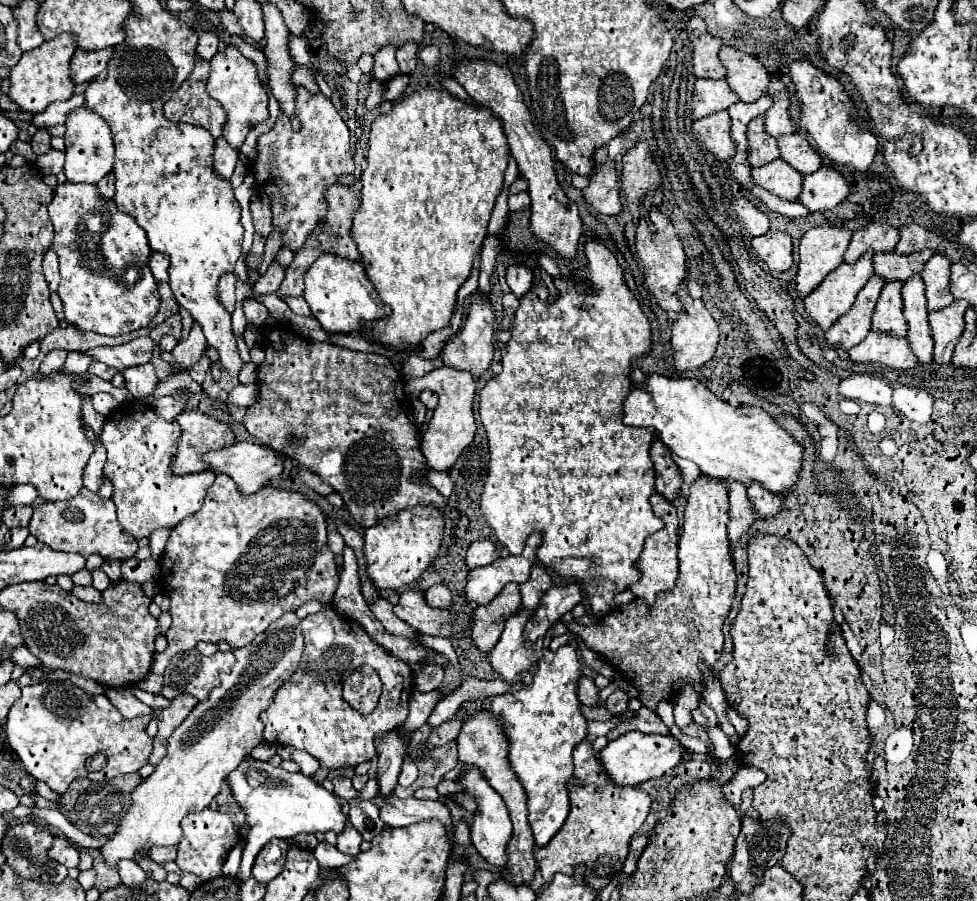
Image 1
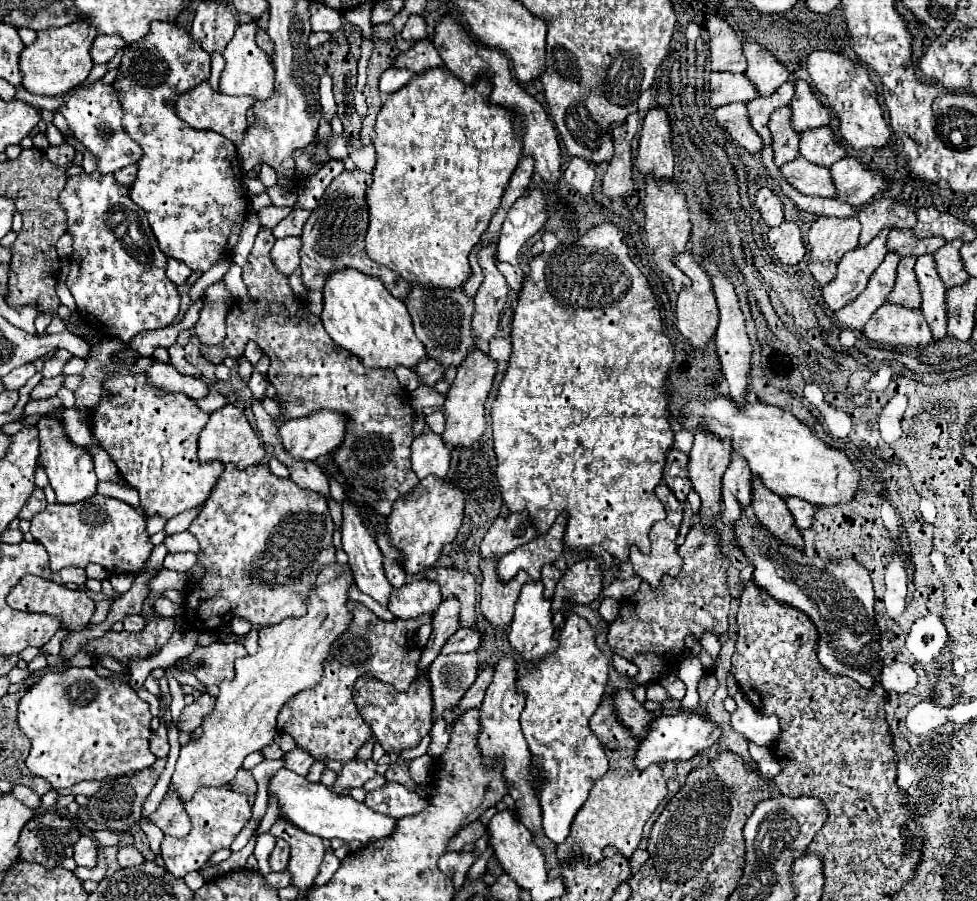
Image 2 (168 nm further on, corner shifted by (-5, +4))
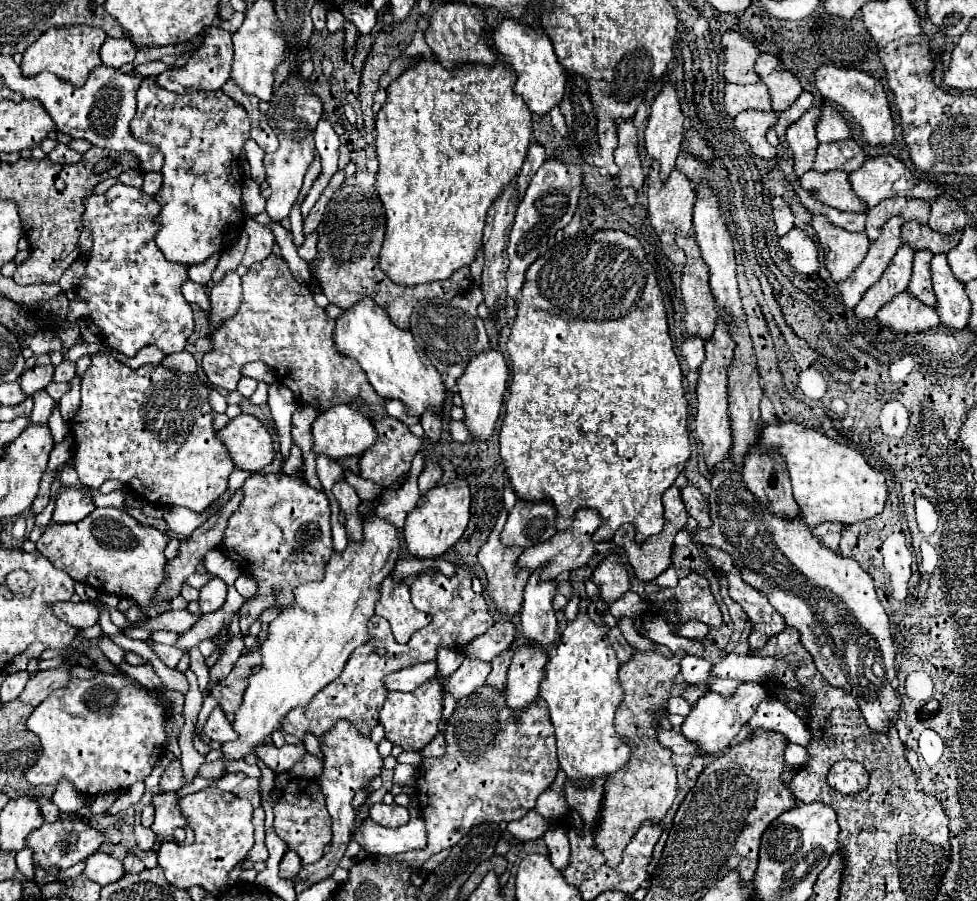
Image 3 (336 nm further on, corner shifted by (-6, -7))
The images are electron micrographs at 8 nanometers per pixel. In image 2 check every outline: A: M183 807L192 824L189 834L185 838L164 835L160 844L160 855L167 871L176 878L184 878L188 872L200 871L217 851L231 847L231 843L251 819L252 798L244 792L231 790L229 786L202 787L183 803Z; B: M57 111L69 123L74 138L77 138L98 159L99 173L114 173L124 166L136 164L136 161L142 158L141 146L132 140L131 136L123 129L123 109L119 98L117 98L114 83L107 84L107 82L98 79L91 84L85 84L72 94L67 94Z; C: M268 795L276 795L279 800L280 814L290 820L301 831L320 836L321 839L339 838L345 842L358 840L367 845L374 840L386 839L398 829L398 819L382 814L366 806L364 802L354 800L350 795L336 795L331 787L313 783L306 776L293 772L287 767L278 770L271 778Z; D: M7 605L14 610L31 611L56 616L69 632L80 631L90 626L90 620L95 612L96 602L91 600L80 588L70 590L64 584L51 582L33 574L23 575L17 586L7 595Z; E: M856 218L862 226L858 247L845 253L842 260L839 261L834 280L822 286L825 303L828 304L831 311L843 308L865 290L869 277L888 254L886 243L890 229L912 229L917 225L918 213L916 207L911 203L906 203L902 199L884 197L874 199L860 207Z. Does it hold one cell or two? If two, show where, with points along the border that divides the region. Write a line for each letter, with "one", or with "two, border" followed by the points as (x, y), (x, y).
A: one
B: one
C: one
D: one
E: two, border (890, 228), (883, 227), (869, 241), (858, 247)

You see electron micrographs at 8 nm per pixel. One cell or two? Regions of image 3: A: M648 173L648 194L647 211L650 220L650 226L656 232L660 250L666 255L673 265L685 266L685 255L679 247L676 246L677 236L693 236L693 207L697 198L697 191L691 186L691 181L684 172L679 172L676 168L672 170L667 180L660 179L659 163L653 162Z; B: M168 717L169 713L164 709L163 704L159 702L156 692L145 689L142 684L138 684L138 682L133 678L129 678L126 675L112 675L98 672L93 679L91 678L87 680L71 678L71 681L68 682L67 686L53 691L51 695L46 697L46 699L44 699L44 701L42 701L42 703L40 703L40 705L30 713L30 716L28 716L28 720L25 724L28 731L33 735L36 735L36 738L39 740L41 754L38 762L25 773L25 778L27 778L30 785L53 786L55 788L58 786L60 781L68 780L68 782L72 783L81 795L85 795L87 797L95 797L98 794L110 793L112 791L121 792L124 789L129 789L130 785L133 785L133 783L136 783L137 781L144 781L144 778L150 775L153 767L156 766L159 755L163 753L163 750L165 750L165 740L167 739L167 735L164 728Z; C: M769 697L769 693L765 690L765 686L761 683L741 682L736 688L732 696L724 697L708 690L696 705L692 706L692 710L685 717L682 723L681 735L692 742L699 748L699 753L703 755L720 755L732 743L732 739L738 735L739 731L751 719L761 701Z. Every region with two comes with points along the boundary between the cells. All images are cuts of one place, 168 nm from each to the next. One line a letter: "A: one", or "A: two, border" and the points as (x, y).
A: one
B: one
C: one

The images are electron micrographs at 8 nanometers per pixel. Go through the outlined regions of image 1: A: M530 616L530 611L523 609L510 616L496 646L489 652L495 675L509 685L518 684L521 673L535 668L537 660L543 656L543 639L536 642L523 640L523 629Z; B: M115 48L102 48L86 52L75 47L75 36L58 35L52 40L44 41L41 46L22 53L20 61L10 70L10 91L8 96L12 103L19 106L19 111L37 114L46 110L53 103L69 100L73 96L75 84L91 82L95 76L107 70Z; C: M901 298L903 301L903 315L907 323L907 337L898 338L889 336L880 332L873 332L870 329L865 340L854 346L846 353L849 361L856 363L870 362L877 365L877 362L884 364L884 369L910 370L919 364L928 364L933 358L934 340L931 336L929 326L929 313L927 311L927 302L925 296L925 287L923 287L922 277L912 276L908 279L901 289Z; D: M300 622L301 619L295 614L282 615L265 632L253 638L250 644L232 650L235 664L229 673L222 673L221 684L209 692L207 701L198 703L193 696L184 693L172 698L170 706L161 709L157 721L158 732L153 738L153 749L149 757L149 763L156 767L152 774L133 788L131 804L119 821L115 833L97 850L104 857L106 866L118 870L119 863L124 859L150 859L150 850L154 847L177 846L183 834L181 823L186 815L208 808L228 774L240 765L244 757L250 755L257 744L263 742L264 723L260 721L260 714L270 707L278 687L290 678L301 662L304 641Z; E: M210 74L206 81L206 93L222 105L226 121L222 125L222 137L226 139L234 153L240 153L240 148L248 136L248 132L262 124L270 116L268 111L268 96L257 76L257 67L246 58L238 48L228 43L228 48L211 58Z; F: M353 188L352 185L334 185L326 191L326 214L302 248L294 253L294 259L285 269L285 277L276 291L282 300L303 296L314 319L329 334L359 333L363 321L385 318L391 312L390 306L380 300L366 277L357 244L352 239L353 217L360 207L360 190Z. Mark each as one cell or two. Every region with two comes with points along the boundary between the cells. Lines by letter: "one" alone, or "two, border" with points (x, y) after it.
A: one
B: two, border (76, 48), (68, 64), (69, 78), (74, 84)
C: two, border (907, 337), (910, 350), (918, 362)
D: two, border (199, 703), (191, 709), (168, 736), (165, 754), (154, 764)
E: one
F: two, border (358, 261), (342, 256), (337, 252), (324, 251), (302, 274), (303, 295)

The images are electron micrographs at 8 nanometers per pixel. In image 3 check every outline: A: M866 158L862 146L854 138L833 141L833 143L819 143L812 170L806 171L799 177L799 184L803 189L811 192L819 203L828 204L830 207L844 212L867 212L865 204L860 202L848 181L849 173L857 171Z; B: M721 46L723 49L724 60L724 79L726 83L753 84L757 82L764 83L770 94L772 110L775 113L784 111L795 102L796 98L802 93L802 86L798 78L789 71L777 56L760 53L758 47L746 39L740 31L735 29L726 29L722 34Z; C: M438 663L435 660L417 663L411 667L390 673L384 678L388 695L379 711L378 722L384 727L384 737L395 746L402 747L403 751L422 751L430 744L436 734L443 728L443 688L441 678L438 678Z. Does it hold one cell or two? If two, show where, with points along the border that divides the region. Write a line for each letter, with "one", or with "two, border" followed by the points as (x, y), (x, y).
A: two, border (812, 170), (823, 172), (838, 169), (848, 174)
B: two, border (760, 53), (754, 62), (754, 71), (759, 81)
C: two, border (437, 676), (429, 678), (408, 691), (391, 690), (388, 692)

